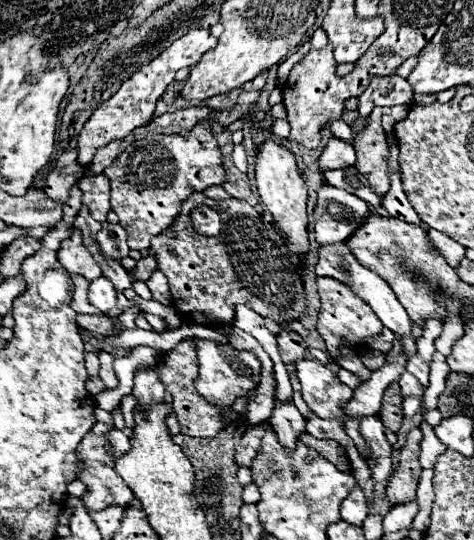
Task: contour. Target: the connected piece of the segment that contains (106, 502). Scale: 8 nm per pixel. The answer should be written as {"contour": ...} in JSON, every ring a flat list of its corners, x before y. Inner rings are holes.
{"contour":[[85,435,77,447,77,457,81,461,77,477,87,487,83,495,87,509,99,511,115,505,115,501,117,505,133,501,133,491,115,473,115,461,107,459,107,451,103,451,103,435]]}

